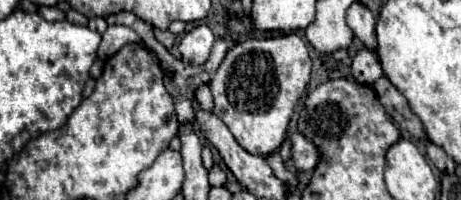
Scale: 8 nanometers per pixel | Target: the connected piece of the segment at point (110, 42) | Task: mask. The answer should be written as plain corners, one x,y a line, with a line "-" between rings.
114,25
114,27
106,29
102,35
102,43
98,47
98,59
108,59
116,51
120,51
126,43
138,43
138,41
140,41
138,35
130,27

